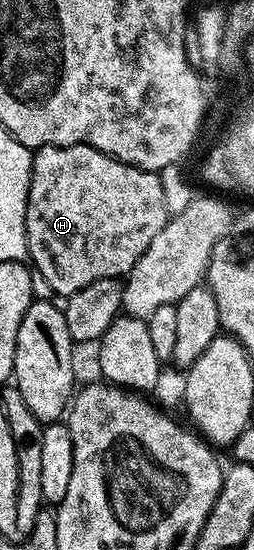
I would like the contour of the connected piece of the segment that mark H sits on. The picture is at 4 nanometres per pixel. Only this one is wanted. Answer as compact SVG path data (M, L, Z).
M74 143L68 147L40 147L31 157L31 180L29 181L29 197L25 209L25 229L27 230L27 254L30 266L34 274L39 275L56 291L60 297L66 297L77 293L77 289L85 289L85 285L93 285L98 279L119 279L131 271L138 259L152 244L153 237L160 233L166 225L169 216L165 205L165 189L161 189L161 181L158 174L146 171L140 167L134 167L112 155L101 153L96 147L90 147L84 143Z

